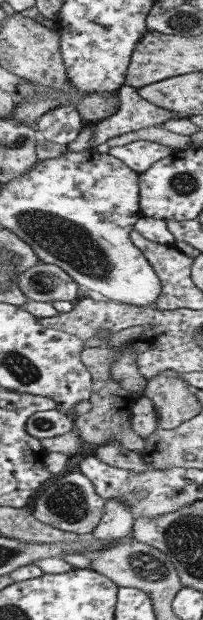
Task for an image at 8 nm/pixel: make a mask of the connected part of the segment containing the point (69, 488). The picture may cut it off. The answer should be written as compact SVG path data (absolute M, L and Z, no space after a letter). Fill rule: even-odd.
M72 470L61 479L52 479L44 490L36 493L32 513L36 519L64 532L78 536L92 533L103 516L105 501L95 490L94 484L82 472Z

